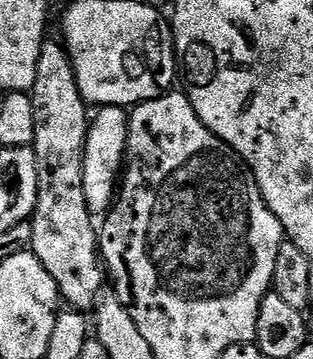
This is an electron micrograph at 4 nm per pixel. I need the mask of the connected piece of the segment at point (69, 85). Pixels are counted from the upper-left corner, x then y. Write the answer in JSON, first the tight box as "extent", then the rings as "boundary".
{"extent":[30,39,106,313],"boundary":[[[45,39],[42,54],[38,54],[38,78],[34,78],[30,95],[34,106],[34,142],[31,148],[36,155],[38,166],[38,202],[30,221],[32,226],[30,251],[38,257],[42,266],[46,266],[50,278],[54,278],[60,291],[61,301],[69,309],[87,313],[95,309],[106,282],[106,272],[102,267],[98,243],[98,228],[95,223],[92,225],[94,216],[88,211],[86,194],[82,190],[82,170],[90,123],[90,108],[84,103],[82,94],[78,90],[78,82],[72,60],[68,56],[68,49],[59,39]]]}

